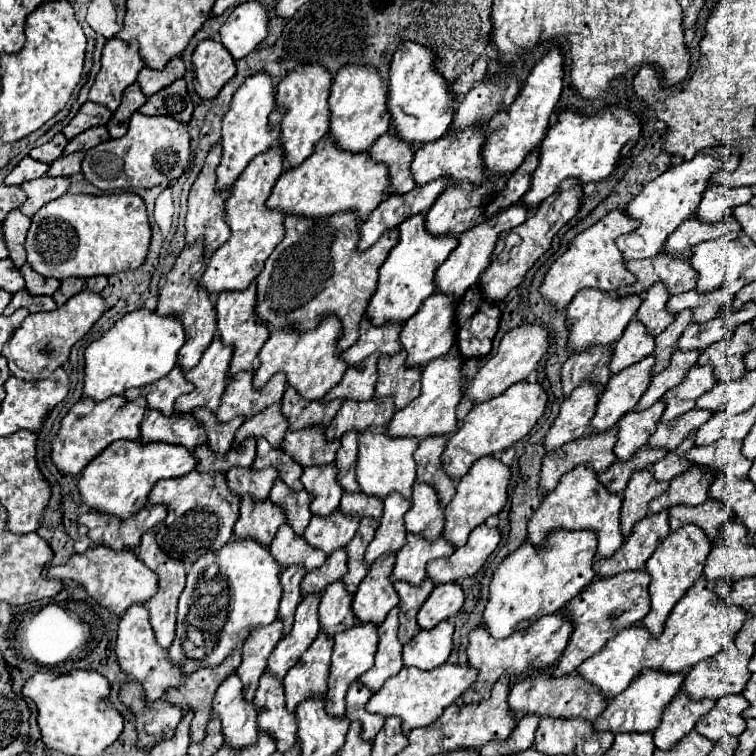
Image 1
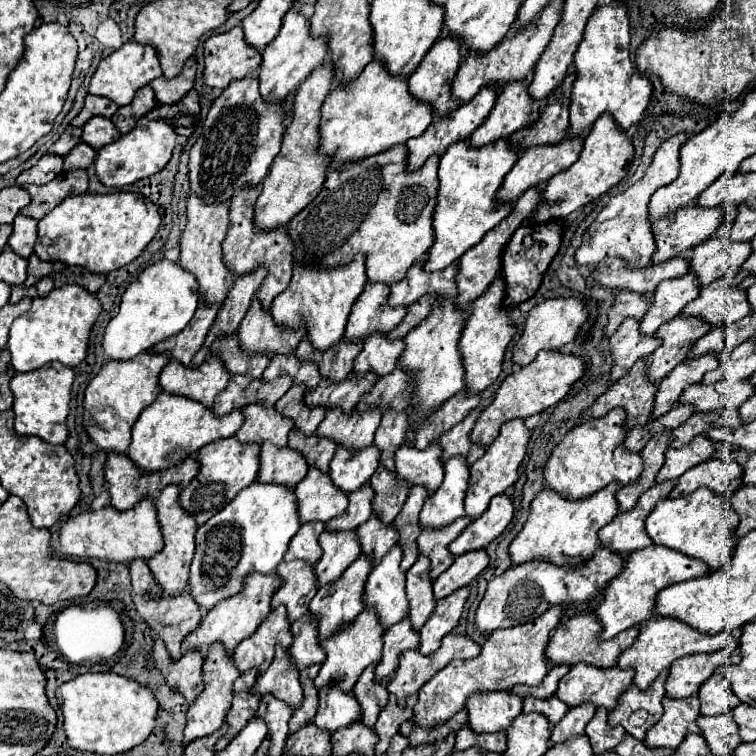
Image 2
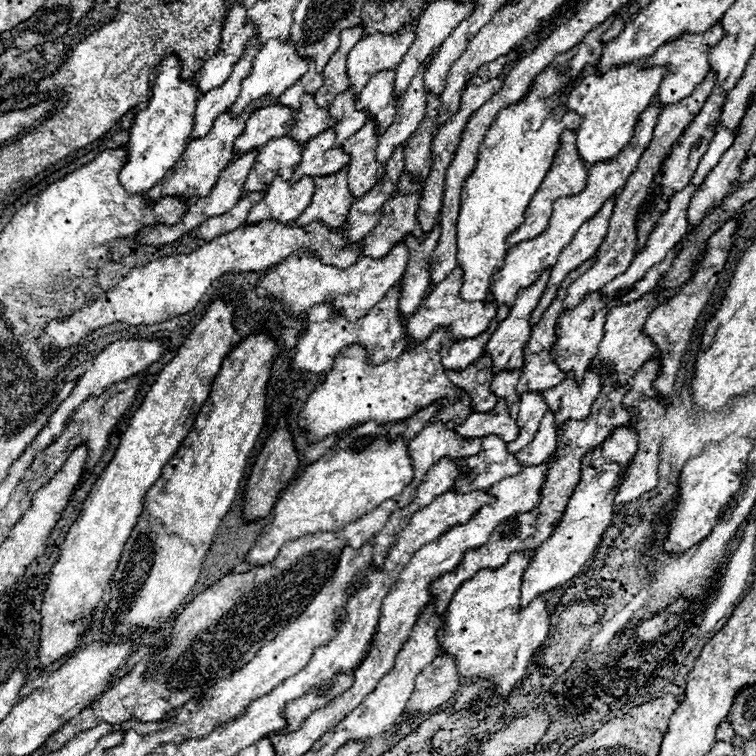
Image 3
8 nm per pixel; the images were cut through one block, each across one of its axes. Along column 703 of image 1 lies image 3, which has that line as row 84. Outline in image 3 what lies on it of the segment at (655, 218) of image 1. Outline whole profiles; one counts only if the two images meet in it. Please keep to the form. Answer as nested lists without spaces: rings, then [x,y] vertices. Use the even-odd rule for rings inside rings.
[[[168,54],[152,72],[152,98],[148,102],[148,108],[138,112],[134,118],[130,140],[126,144],[128,162],[118,176],[120,184],[130,194],[146,192],[154,184],[158,184],[158,180],[162,180],[166,172],[180,160],[190,142],[190,134],[194,130],[194,110],[198,100],[202,98],[202,92],[192,84],[192,80],[182,80],[180,70],[182,68],[178,56]]]

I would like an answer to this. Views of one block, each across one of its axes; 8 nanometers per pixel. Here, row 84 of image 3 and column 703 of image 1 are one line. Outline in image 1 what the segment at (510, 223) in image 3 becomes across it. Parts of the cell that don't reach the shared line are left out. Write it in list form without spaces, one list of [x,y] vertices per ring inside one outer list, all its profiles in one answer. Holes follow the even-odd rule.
[[[680,526],[680,530],[670,532],[660,546],[654,550],[654,554],[646,562],[646,572],[652,576],[650,582],[650,598],[652,598],[652,608],[648,616],[642,620],[642,624],[650,630],[652,636],[660,636],[664,630],[664,622],[676,602],[686,594],[686,590],[702,576],[702,568],[706,562],[706,556],[710,554],[712,542],[708,536],[698,528],[698,526]]]

